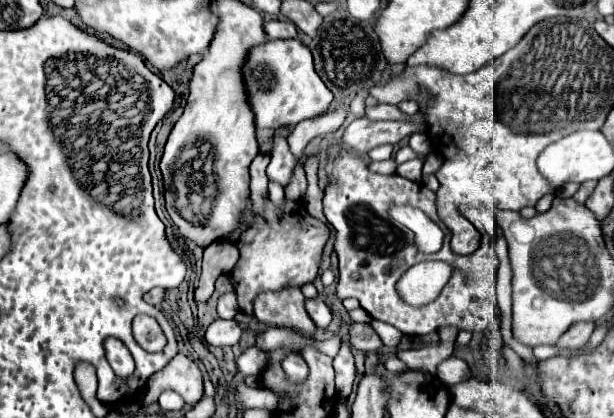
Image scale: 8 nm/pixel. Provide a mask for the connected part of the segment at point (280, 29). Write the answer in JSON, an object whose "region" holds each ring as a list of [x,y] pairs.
{"region":[[[272,20],[264,26],[266,34],[270,40],[276,38],[296,38],[296,26],[292,22],[284,22],[284,20]]]}

